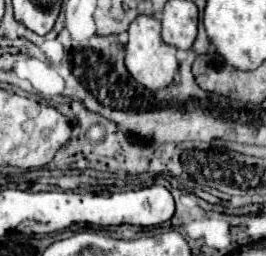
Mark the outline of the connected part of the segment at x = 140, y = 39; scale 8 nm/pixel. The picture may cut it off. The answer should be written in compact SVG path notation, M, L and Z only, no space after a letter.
M138 16L130 24L128 34L130 40L126 44L126 68L132 74L132 78L136 78L136 82L140 82L152 92L170 86L178 70L178 60L176 60L176 48L164 44L160 38L160 20L156 20L154 16Z

